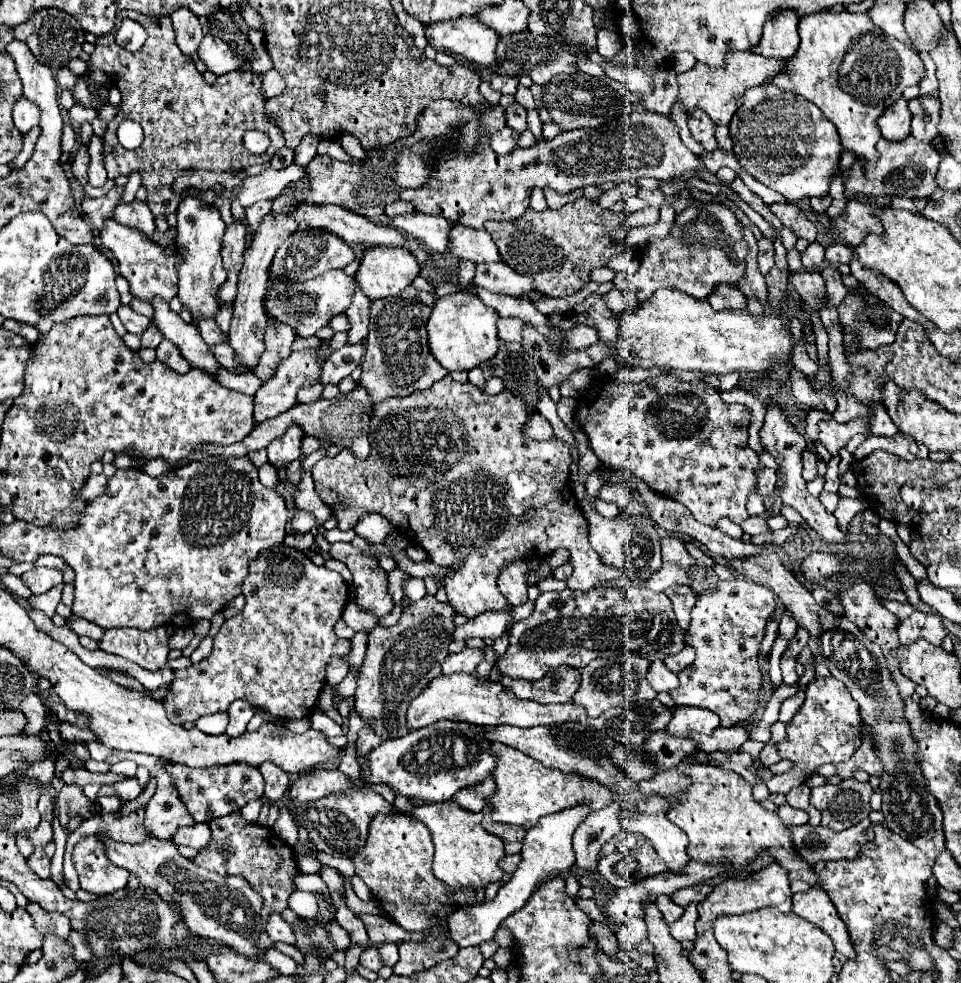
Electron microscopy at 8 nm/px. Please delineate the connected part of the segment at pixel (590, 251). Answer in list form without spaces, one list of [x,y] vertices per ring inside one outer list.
[[[579,198],[575,202],[565,204],[559,210],[543,210],[543,212],[533,212],[531,208],[519,218],[519,220],[509,220],[509,222],[489,222],[485,230],[493,236],[499,254],[505,264],[509,264],[515,272],[531,276],[535,280],[535,290],[553,296],[553,298],[565,298],[575,292],[579,292],[589,280],[591,280],[591,270],[597,266],[607,266],[611,258],[621,254],[625,250],[625,238],[627,230],[623,226],[625,222],[625,212],[613,212],[609,208],[601,208],[597,202],[591,202],[587,198]]]

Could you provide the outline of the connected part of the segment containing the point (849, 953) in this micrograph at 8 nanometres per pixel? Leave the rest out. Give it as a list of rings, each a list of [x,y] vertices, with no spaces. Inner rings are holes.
[[[819,886],[809,888],[807,892],[793,894],[791,910],[809,922],[815,922],[815,926],[819,926],[833,940],[835,950],[839,950],[845,958],[849,958],[849,960],[855,958],[855,950],[851,946],[847,928],[845,928],[843,920],[839,918],[829,896]]]

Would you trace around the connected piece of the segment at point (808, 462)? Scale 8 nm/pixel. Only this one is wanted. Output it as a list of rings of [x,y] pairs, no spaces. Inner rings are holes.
[[[805,450],[801,460],[803,460],[803,478],[809,482],[809,480],[813,480],[817,476],[817,456],[813,452]]]

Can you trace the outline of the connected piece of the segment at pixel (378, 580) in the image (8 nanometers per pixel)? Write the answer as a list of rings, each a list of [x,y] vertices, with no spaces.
[[[343,542],[331,544],[329,554],[351,570],[357,588],[355,600],[361,608],[367,608],[377,616],[391,612],[393,600],[387,594],[387,572],[379,566],[376,557]]]

